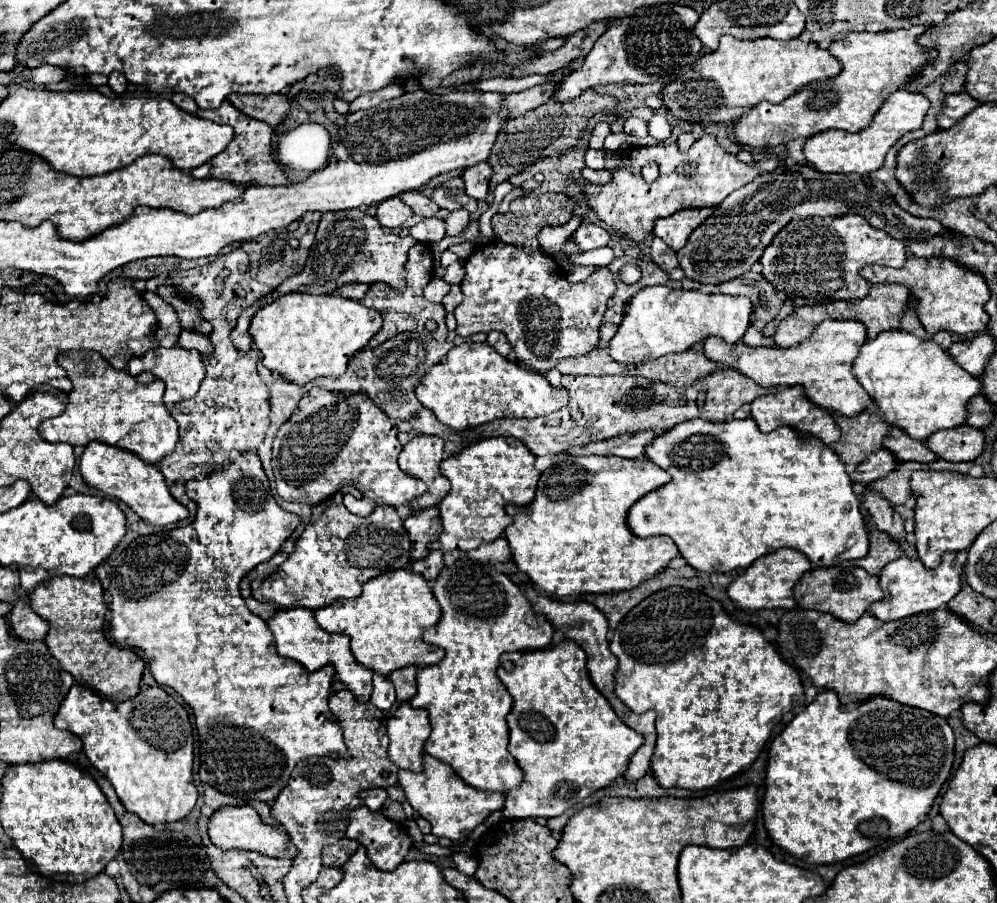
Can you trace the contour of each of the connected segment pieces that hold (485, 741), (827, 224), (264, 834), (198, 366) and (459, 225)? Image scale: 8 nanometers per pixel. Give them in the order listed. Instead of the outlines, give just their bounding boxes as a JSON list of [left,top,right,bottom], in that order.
[[411,558,553,792],[759,214,907,308],[209,806,297,860],[151,346,205,404],[443,210,469,236]]

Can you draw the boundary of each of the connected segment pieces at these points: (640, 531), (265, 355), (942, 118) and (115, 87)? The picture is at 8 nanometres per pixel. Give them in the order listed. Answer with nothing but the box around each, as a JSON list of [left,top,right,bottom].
[[627,418,869,572],[249,294,381,386],[939,92,979,130],[109,72,127,94]]

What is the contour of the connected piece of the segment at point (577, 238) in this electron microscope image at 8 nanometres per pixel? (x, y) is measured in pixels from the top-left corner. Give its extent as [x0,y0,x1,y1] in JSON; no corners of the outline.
[573,224,609,250]

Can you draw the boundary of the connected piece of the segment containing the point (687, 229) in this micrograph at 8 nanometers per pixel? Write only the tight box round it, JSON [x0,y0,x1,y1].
[653,208,713,252]

